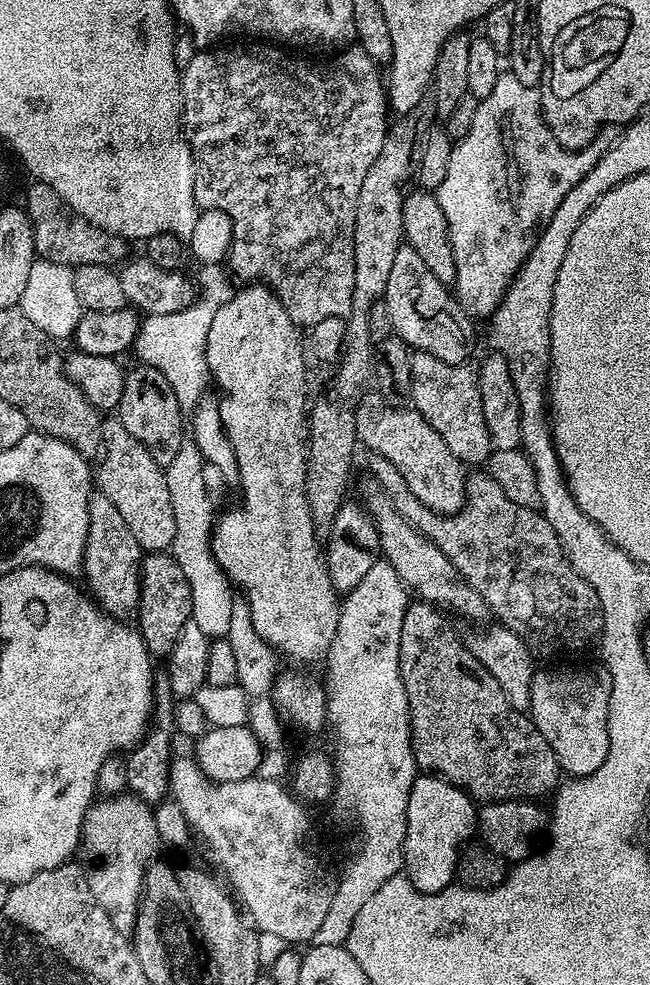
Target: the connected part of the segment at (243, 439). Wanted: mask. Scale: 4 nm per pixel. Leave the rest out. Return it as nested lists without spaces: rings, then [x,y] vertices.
[[[252,282],[247,286],[241,287],[244,288],[241,290],[233,291],[232,296],[228,301],[219,308],[219,310],[214,314],[214,322],[210,322],[210,334],[206,334],[206,362],[208,363],[208,375],[210,377],[211,383],[213,385],[217,384],[220,387],[220,392],[224,397],[219,397],[218,403],[220,406],[220,425],[224,428],[224,433],[228,435],[228,441],[232,444],[232,453],[236,459],[236,474],[238,477],[238,485],[240,484],[240,492],[244,495],[244,513],[241,516],[224,516],[219,517],[218,523],[212,529],[212,540],[211,548],[213,552],[213,558],[217,560],[218,566],[221,567],[225,575],[228,576],[231,583],[235,585],[237,589],[240,588],[244,591],[244,596],[242,596],[243,603],[248,606],[248,613],[252,615],[252,625],[254,630],[258,635],[260,635],[261,640],[268,645],[269,648],[275,650],[277,653],[280,652],[284,656],[289,656],[296,664],[312,664],[315,660],[323,661],[328,654],[328,648],[332,644],[332,639],[334,634],[338,630],[338,618],[340,617],[340,606],[341,601],[338,599],[338,593],[334,590],[334,586],[330,582],[330,574],[328,573],[328,566],[325,560],[325,557],[322,555],[322,544],[316,535],[316,527],[312,521],[312,515],[310,514],[310,506],[308,505],[308,499],[304,493],[304,483],[306,482],[306,470],[308,469],[308,445],[306,443],[310,433],[308,431],[308,421],[309,417],[306,415],[306,404],[304,408],[304,352],[306,356],[306,344],[300,341],[300,335],[302,335],[301,329],[297,324],[292,321],[290,314],[286,314],[286,306],[282,306],[282,302],[279,298],[276,297],[276,293],[268,287],[267,284],[263,282]]]

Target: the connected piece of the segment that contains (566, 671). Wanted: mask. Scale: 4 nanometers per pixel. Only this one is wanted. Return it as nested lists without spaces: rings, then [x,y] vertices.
[[[607,667],[600,668],[544,668],[533,671],[530,715],[536,729],[554,750],[561,769],[569,777],[594,774],[610,746],[608,711],[612,679]]]

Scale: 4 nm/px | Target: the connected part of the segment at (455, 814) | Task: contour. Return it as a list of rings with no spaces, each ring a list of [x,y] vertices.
[[[417,775],[406,809],[403,871],[410,883],[420,892],[441,892],[449,887],[457,875],[462,849],[477,828],[478,808],[467,792],[440,776]]]

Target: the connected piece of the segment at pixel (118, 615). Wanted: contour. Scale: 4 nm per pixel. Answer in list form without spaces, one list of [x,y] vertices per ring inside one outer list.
[[[103,494],[91,501],[88,514],[88,533],[84,547],[84,566],[82,576],[88,579],[92,590],[90,596],[101,612],[114,620],[128,622],[140,610],[140,561],[142,550],[130,534],[130,526],[122,519],[122,514],[114,510],[114,506]]]

